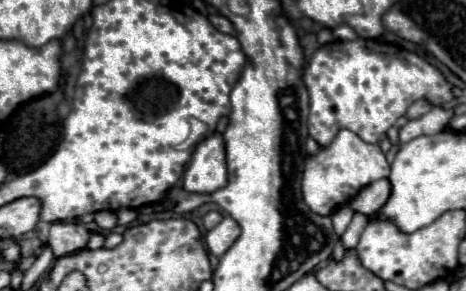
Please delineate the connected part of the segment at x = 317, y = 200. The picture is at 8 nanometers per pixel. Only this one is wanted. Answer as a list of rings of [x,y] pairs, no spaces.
[[[340,130],[326,148],[320,148],[320,152],[314,156],[306,156],[302,174],[302,196],[312,212],[330,216],[334,210],[348,204],[360,188],[380,178],[388,178],[388,174],[390,166],[378,144],[368,144],[350,130]]]

